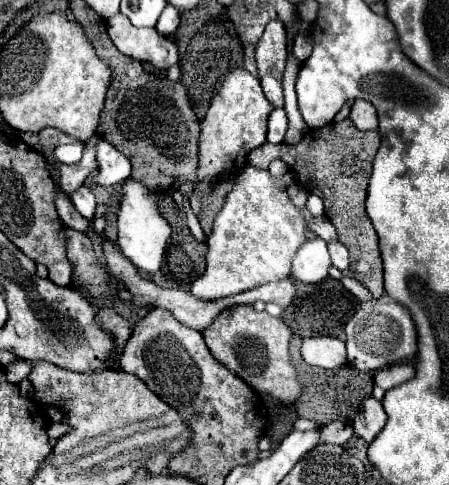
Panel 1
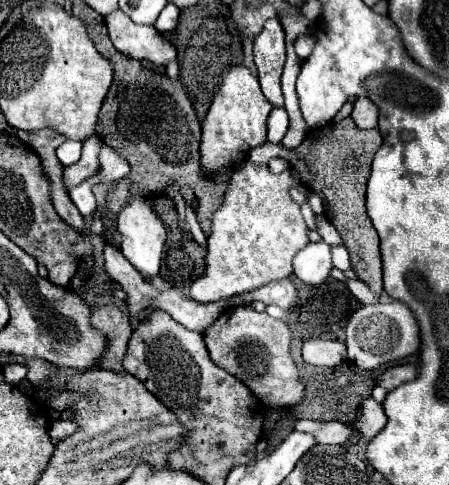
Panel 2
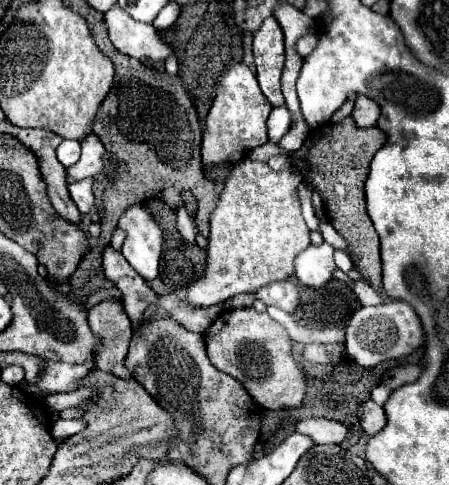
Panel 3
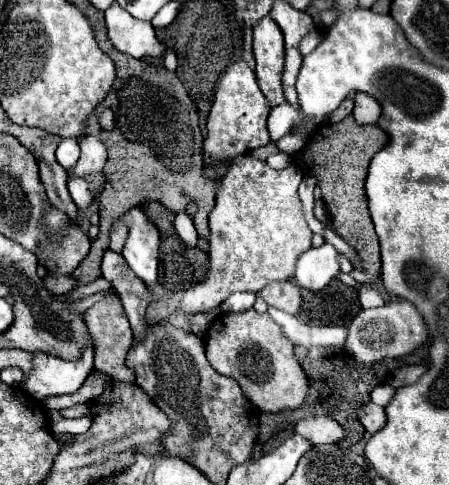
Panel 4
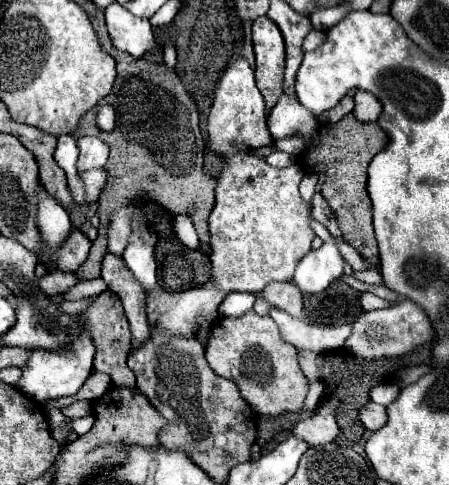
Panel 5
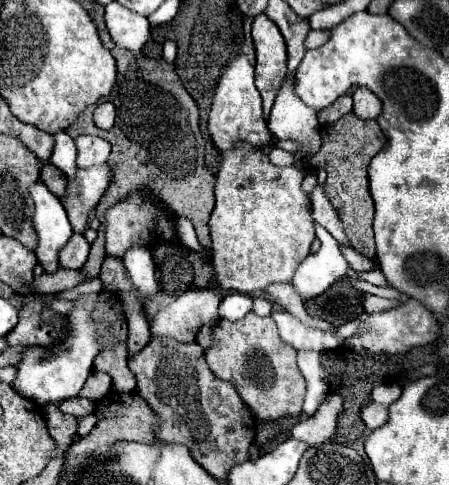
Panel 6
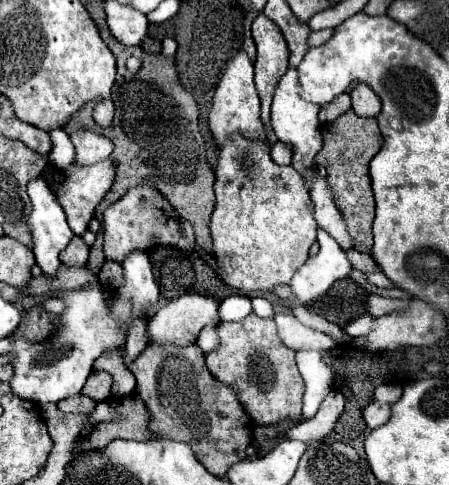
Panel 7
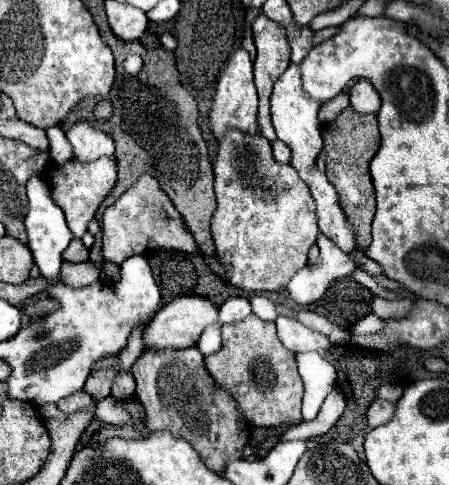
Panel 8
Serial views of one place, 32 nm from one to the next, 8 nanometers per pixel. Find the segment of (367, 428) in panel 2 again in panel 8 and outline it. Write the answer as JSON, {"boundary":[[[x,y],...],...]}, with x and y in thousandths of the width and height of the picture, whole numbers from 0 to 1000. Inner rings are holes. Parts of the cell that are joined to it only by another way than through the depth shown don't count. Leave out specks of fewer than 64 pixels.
{"boundary":[[[833,825],[815,845],[815,870],[824,882],[851,878],[878,854],[878,829],[864,825]]]}

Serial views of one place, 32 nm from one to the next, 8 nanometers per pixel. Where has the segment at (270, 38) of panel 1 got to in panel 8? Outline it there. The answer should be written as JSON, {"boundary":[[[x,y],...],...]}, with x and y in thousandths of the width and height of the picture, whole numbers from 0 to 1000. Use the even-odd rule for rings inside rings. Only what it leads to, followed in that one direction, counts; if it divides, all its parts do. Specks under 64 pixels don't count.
{"boundary":[[[575,33],[566,41],[561,70],[566,70],[570,99],[575,99],[575,115],[570,115],[570,128],[566,128],[566,165],[570,165],[570,181],[575,181],[575,202],[579,202],[575,256],[579,256],[584,276],[601,293],[610,293],[615,276],[610,276],[610,264],[606,264],[606,252],[601,252],[601,186],[610,181],[610,169],[628,157],[628,148],[641,140],[641,128],[646,128],[646,91],[641,91],[641,78],[637,78],[637,62],[624,49],[615,49],[610,41],[592,37],[592,33]]]}

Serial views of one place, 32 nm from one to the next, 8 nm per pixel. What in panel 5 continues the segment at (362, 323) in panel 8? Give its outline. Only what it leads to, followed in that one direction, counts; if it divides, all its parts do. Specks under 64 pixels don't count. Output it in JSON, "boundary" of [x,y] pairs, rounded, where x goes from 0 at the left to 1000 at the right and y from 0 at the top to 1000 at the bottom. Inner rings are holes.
{"boundary":[[[606,635],[601,652],[619,668],[633,701],[646,705],[650,713],[677,718],[677,722],[762,718],[766,701],[784,685],[780,668],[748,672],[748,676],[744,672],[690,672],[690,668],[677,668],[673,660],[637,647],[633,639],[619,639],[619,635]]]}

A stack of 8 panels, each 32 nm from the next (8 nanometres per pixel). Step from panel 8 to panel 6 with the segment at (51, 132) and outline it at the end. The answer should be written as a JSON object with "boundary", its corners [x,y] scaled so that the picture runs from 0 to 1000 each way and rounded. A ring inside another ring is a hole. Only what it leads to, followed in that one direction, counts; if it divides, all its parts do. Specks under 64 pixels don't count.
{"boundary":[[[147,272],[125,276],[120,285],[125,285],[125,301],[120,301],[116,334],[138,346],[138,355],[151,363],[151,371],[160,371],[165,355],[169,355],[169,318],[174,318],[169,297]]]}

